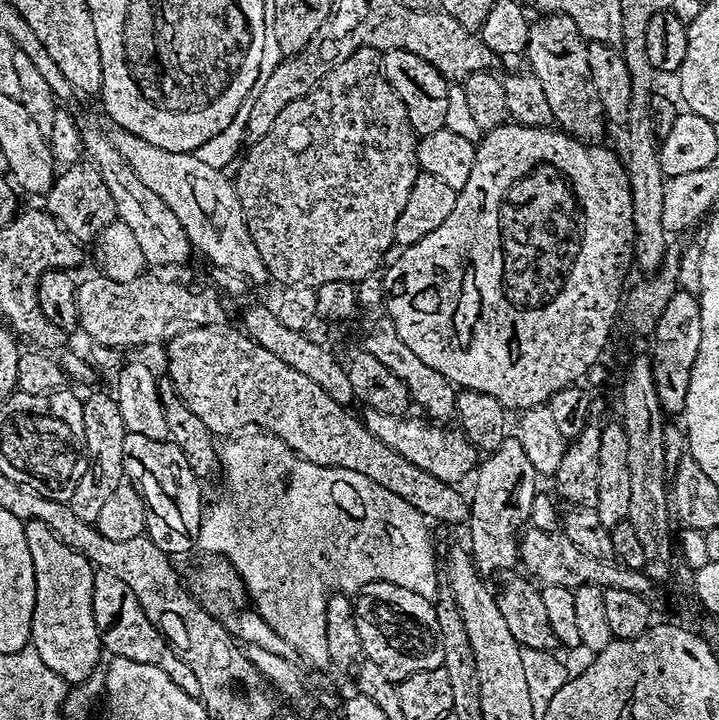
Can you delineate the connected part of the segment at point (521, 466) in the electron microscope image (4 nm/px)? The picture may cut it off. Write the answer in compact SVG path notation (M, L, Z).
M508 444L507 450L501 448L479 461L475 469L476 489L470 492L468 509L468 540L472 560L481 576L491 578L495 572L504 572L507 568L517 567L517 547L522 529L528 524L530 506L538 494L537 472L522 448Z

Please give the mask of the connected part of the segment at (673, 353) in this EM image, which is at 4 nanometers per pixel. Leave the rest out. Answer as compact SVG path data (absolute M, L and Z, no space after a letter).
M678 290L674 298L666 302L666 310L662 310L662 318L658 318L658 326L652 342L650 360L657 400L665 413L683 413L686 390L690 386L690 370L698 354L698 342L702 342L700 302L693 293Z

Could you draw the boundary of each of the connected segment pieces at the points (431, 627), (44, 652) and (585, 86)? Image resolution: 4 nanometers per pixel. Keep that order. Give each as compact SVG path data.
M370 582L354 596L354 615L361 653L386 679L399 682L422 670L443 668L442 642L433 601L390 582Z
M37 520L25 523L26 546L30 548L30 562L34 562L34 614L32 615L31 647L36 649L38 658L64 679L64 683L71 686L81 684L91 672L97 671L96 664L102 657L100 635L94 622L92 609L92 591L94 590L94 566L82 554L78 554L66 542L59 540L47 526Z
M540 14L528 26L527 67L542 82L552 119L569 136L583 142L596 142L604 132L606 117L590 78L588 44L570 18Z

